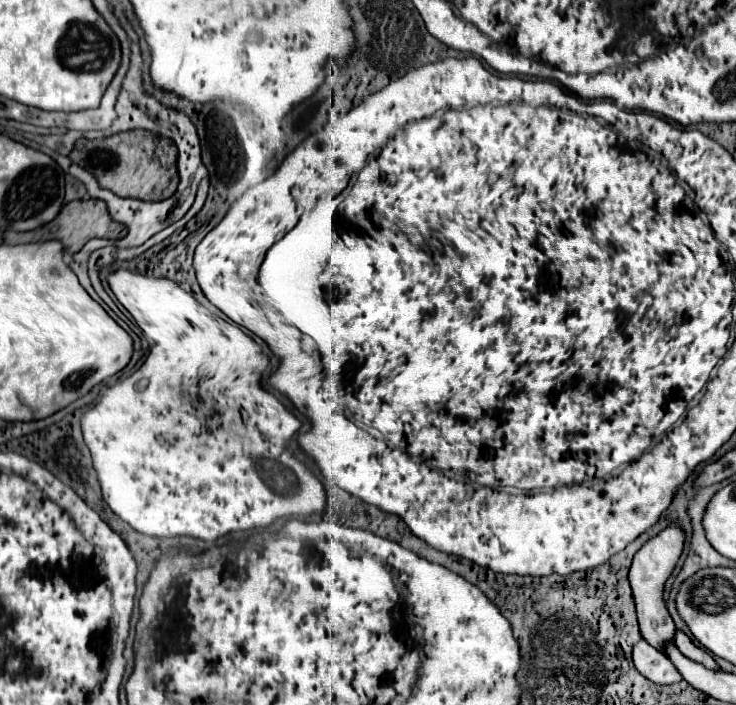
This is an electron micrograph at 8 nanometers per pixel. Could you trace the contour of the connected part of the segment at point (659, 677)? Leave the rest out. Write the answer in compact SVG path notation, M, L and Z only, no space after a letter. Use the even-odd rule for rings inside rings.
M641 639L633 647L633 663L641 675L645 675L649 681L659 685L679 683L683 677L679 677L679 671L671 661L667 661L665 653L659 653L653 645L649 645L645 639Z

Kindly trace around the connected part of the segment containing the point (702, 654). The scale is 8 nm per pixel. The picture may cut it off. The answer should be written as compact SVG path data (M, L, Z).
M675 631L675 645L679 647L679 651L685 655L685 657L691 657L693 661L699 661L701 665L707 665L707 669L717 669L717 663L715 659L705 651L701 649L699 645L695 645L683 631Z

